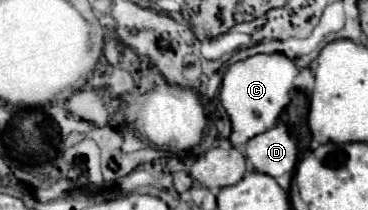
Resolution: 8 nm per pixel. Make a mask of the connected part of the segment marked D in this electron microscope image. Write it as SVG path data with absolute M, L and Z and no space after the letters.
M285 122L275 128L253 136L245 146L245 158L255 166L255 170L265 172L273 178L294 171L298 162L297 138L289 132Z

